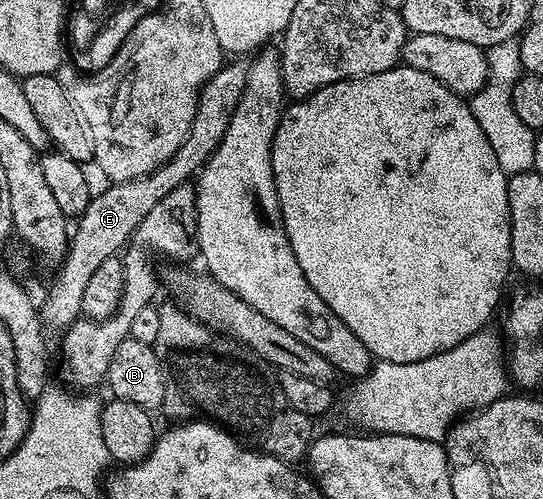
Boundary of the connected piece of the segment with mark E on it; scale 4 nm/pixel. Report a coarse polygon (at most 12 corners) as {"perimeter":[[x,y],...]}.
{"perimeter":[[225,62],[204,83],[188,139],[151,175],[97,190],[39,304],[81,318],[86,281],[142,217],[220,147],[248,84]]}

